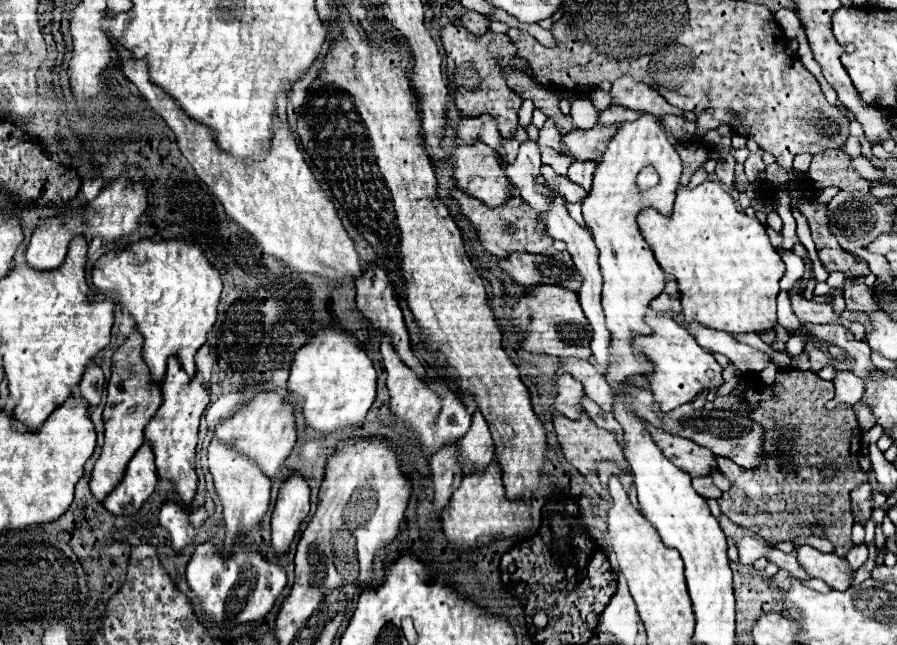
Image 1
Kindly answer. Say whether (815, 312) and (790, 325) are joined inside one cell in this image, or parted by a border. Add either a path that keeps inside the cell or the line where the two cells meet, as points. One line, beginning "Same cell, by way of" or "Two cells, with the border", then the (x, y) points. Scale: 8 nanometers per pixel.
Two cells, with the border (789, 292), (792, 308), (794, 309), (796, 316), (800, 319), (800, 322), (803, 323)

